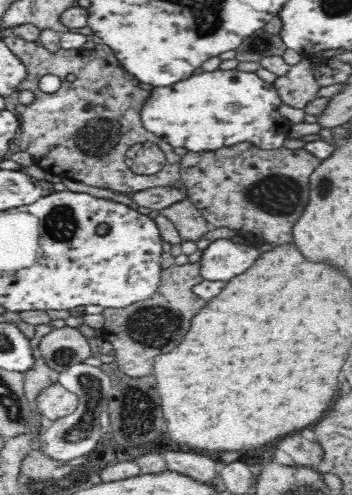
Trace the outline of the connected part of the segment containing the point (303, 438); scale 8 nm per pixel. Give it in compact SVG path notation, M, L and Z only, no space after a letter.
M305 428L300 434L290 434L280 438L276 448L289 454L295 464L317 468L318 462L323 457L323 450L317 443L314 431Z

